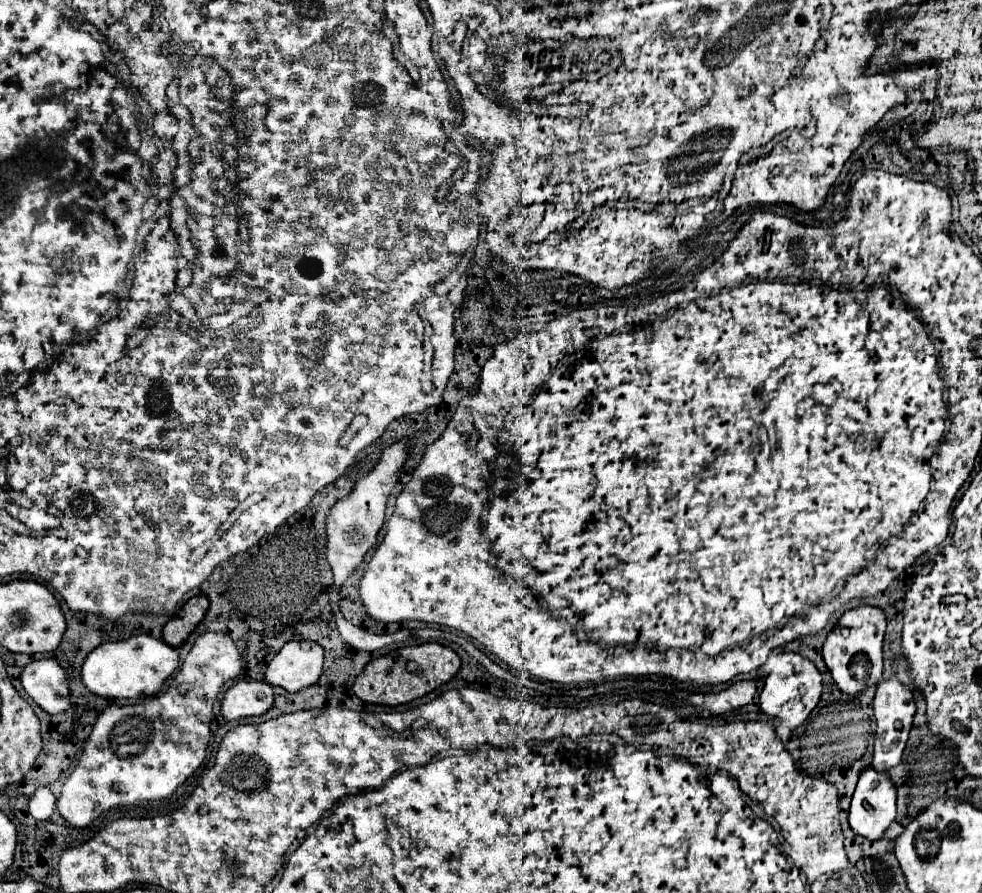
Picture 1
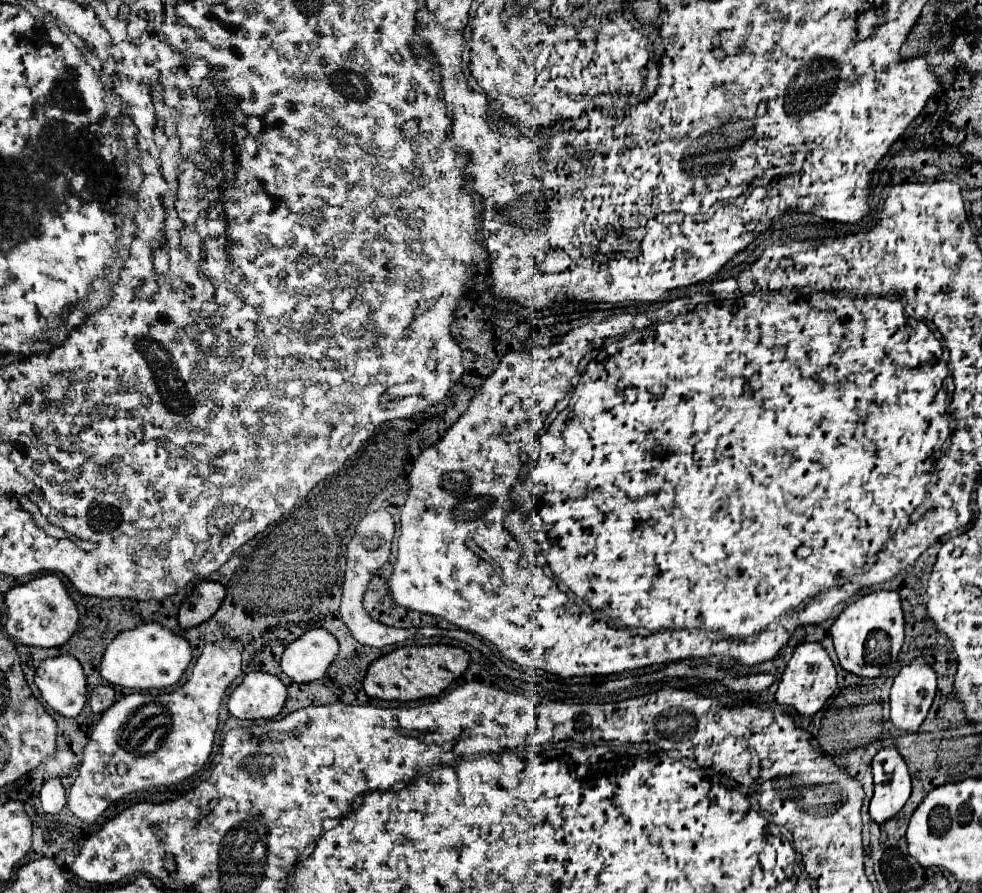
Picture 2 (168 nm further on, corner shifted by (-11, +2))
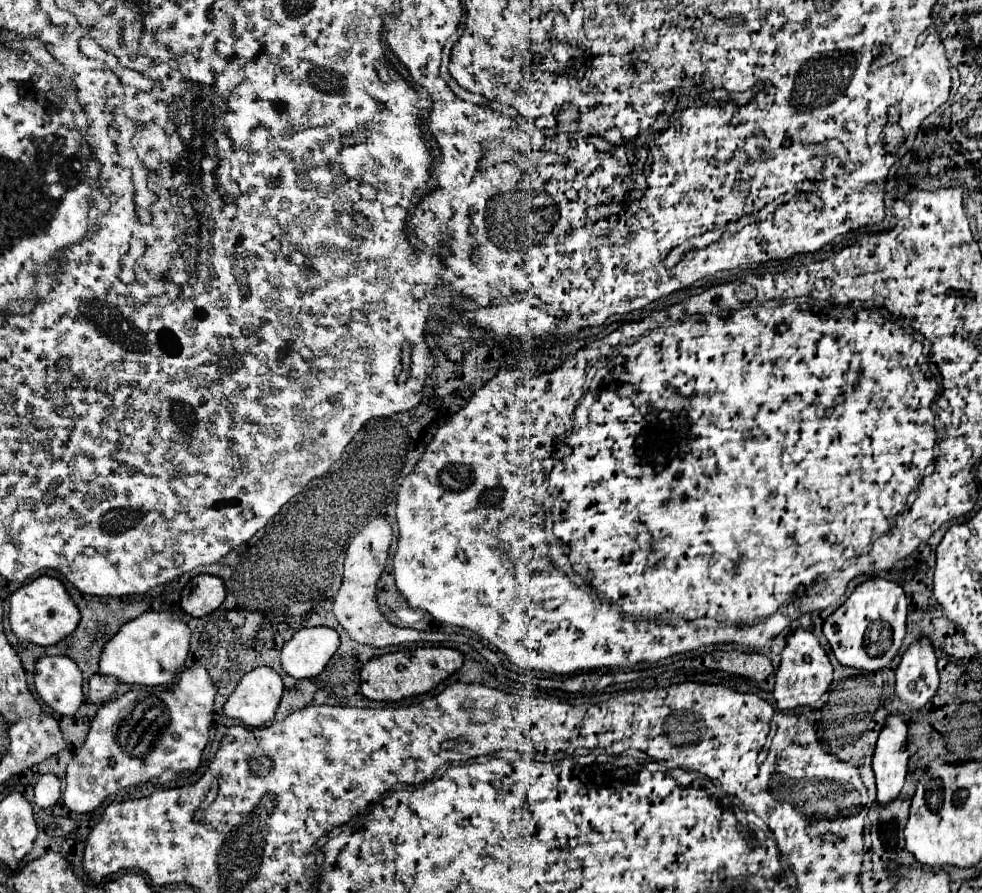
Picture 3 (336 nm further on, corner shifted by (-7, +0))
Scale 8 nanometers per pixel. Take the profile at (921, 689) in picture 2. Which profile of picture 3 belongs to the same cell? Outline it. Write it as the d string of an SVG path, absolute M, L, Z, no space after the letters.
M920 636L902 654L902 660L900 660L898 668L896 668L896 692L898 692L898 698L908 704L910 712L918 712L936 694L936 688L938 688L936 654L934 654L930 638L928 636Z

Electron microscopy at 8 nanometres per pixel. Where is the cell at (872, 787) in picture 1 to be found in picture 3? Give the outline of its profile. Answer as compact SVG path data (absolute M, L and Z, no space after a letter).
M890 714L886 718L876 742L872 768L874 768L876 784L878 784L878 802L880 806L886 806L900 794L906 772L908 772L908 720L902 714Z

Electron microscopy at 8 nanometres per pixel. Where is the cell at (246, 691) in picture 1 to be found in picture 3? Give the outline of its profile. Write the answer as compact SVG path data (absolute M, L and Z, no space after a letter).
M268 666L254 668L242 676L224 706L224 714L252 728L264 726L274 718L282 692L284 684L276 670Z

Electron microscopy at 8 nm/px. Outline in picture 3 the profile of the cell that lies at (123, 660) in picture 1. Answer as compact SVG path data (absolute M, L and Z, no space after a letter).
M144 612L126 622L104 646L100 658L100 674L116 676L126 684L164 686L172 684L174 674L186 660L190 646L190 628L172 612Z

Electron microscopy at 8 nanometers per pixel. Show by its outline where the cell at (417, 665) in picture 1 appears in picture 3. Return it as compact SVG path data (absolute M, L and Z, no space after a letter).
M416 648L398 650L366 662L360 670L360 690L370 700L398 702L416 694L430 692L436 684L452 676L464 662L464 656L454 648Z

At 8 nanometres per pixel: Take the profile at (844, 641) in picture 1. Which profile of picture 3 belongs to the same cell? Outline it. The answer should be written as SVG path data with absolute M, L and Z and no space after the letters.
M870 578L858 584L850 598L826 618L824 636L840 664L862 670L880 670L892 662L906 636L906 612L908 600L896 582Z

